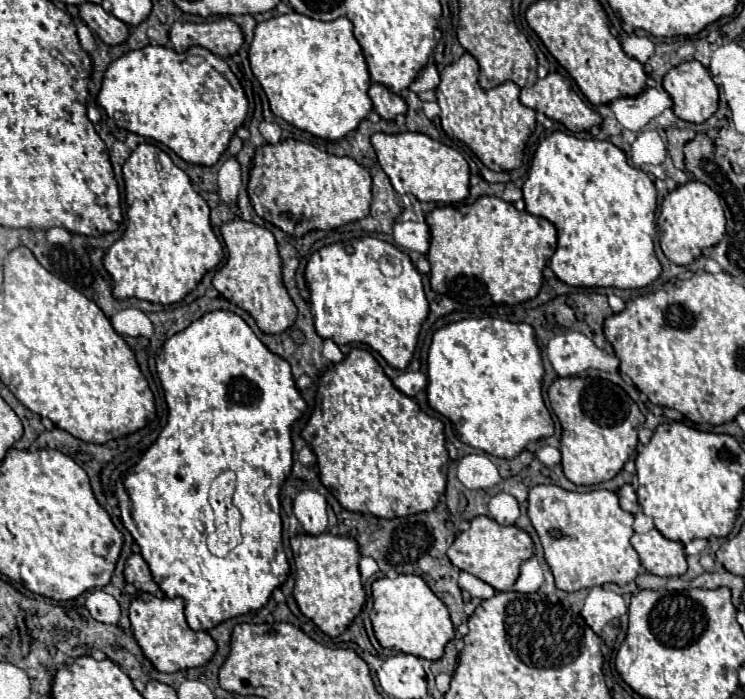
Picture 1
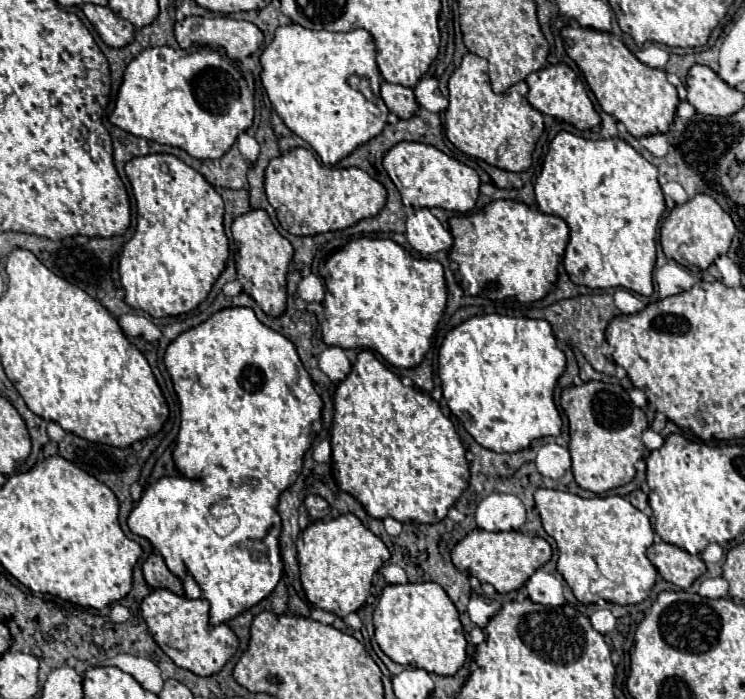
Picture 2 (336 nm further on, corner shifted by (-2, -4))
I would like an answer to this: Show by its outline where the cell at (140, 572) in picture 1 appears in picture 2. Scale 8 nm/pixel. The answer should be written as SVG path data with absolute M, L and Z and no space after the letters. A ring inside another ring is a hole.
M154 552L148 556L148 560L142 564L142 574L150 588L166 588L176 596L184 596L180 580L166 568L164 558L160 554Z

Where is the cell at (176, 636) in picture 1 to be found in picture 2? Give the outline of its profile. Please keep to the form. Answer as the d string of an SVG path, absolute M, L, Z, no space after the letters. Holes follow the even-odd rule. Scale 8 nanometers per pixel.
M154 590L140 604L140 612L148 626L148 632L164 650L164 654L168 654L176 666L190 670L198 676L212 676L220 672L222 666L238 650L238 638L226 624L208 624L208 608L210 606L206 600L182 598L172 594L170 590Z

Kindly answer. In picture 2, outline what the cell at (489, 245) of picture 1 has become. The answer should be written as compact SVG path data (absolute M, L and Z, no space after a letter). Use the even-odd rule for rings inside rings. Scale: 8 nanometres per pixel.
M496 200L480 212L452 216L448 224L454 238L448 258L458 264L466 296L534 302L550 292L568 244L568 226L562 218L530 210L522 202Z

